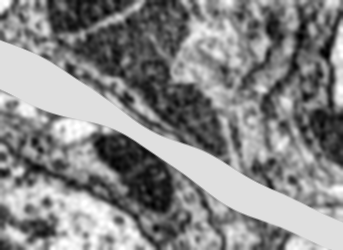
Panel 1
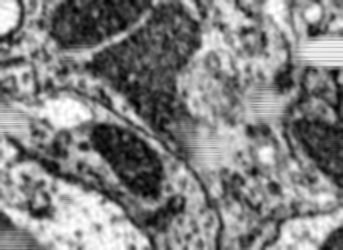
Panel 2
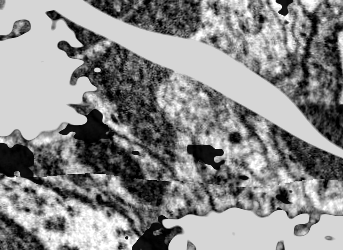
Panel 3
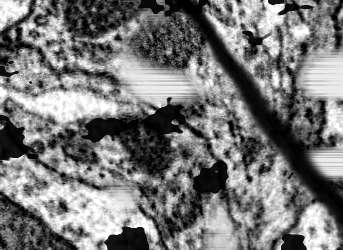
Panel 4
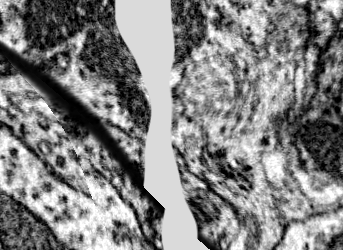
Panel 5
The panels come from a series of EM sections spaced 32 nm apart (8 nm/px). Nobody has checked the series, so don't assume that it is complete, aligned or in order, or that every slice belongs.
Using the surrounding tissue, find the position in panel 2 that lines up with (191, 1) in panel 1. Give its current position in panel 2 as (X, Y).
(199, 14)

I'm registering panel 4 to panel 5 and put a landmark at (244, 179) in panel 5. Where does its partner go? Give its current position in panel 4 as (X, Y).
(269, 157)

